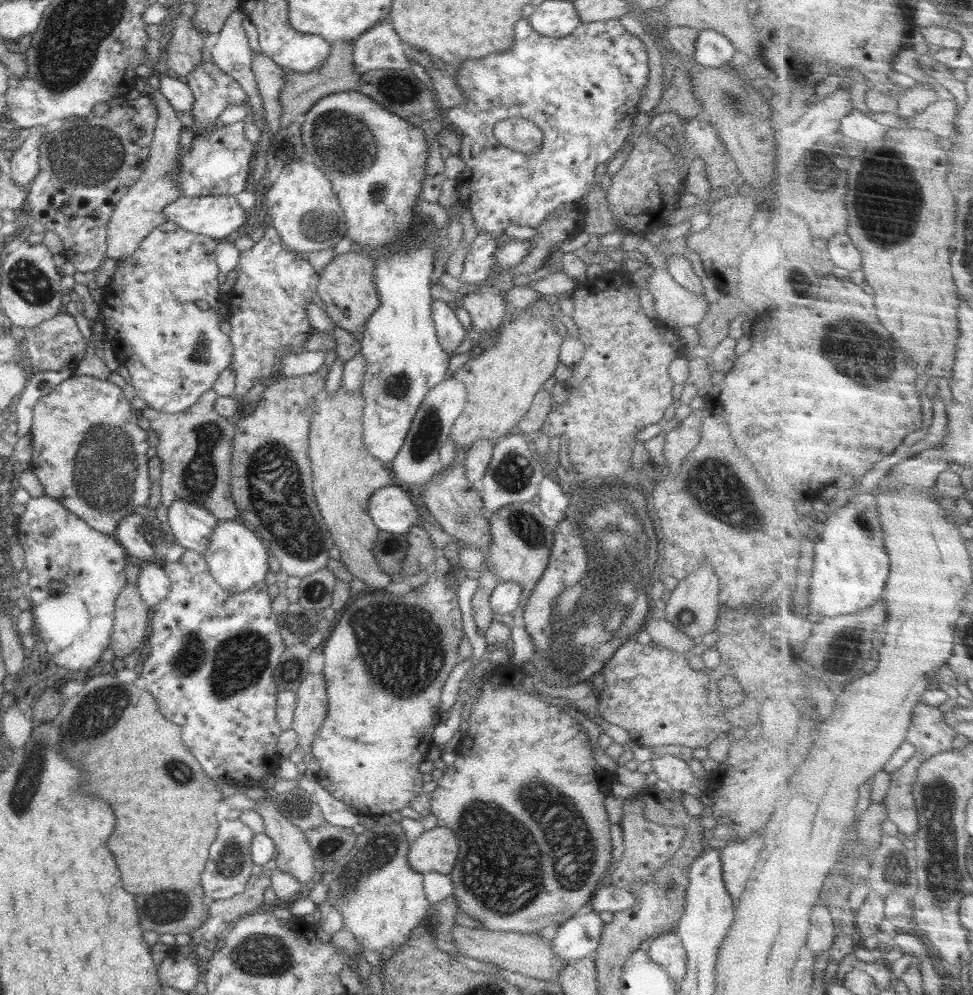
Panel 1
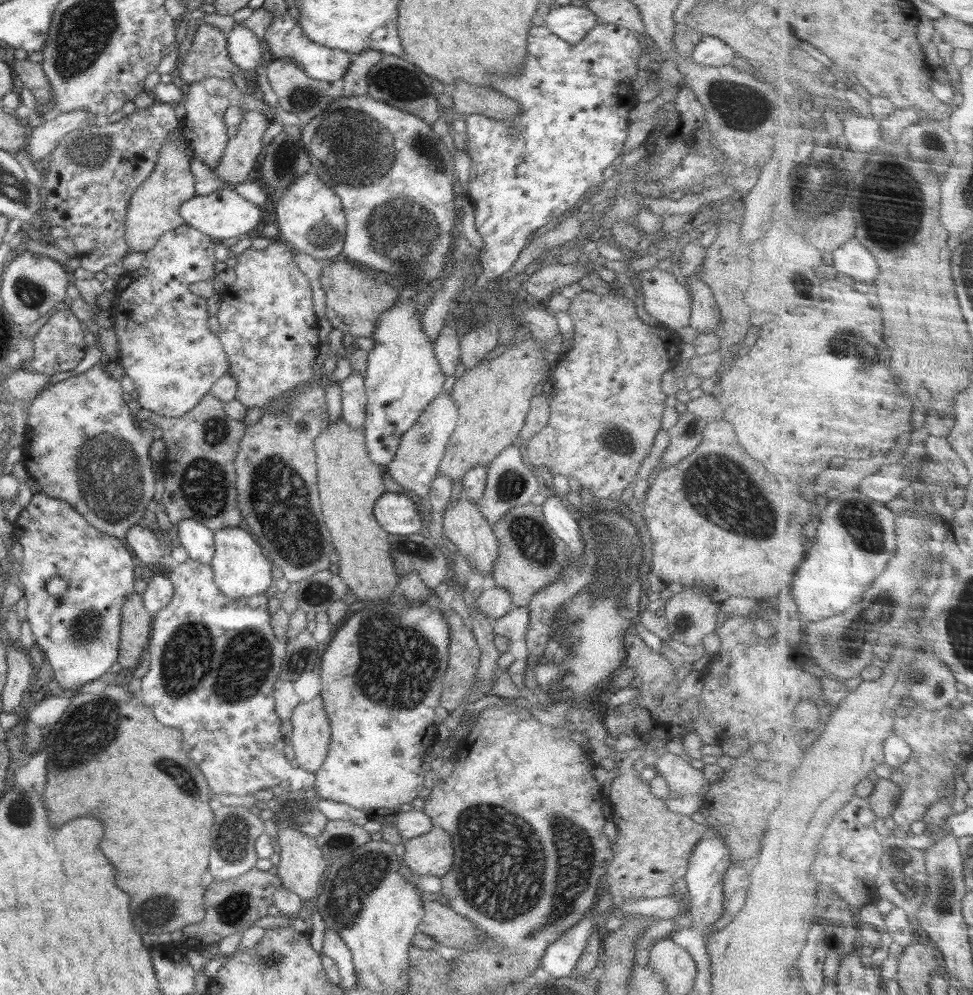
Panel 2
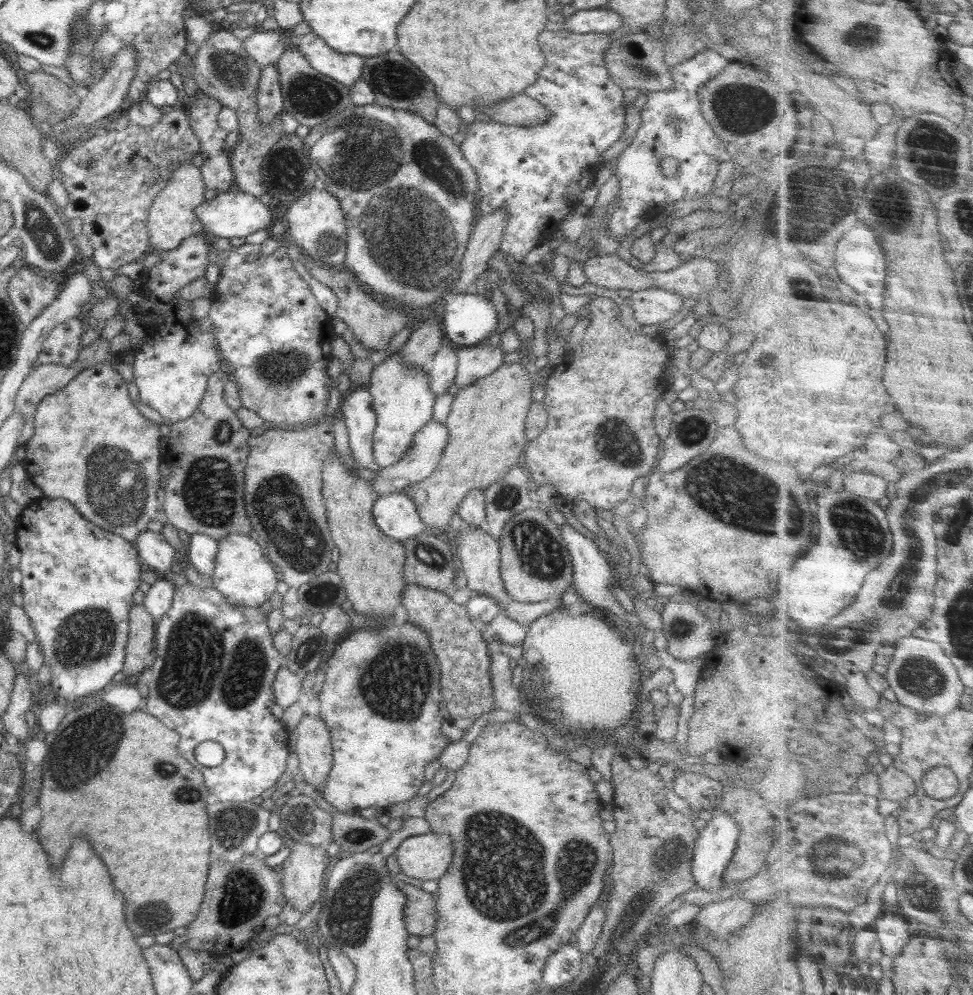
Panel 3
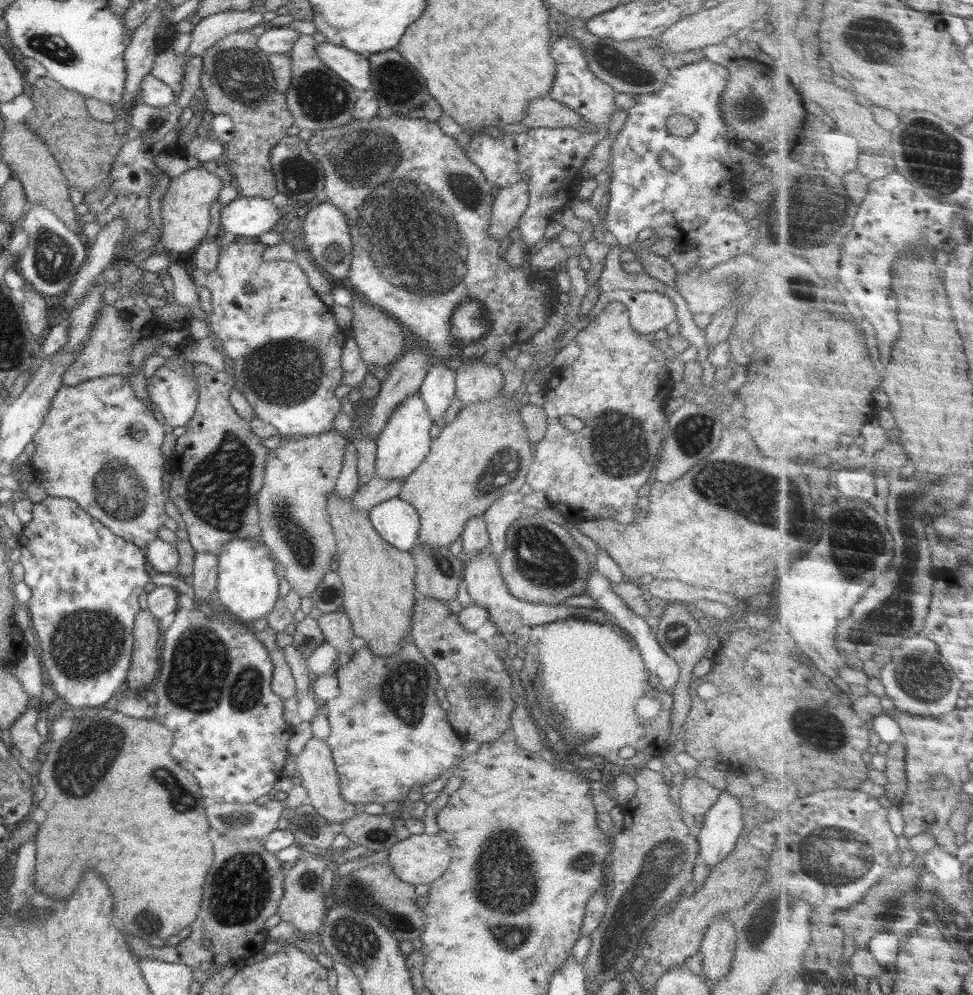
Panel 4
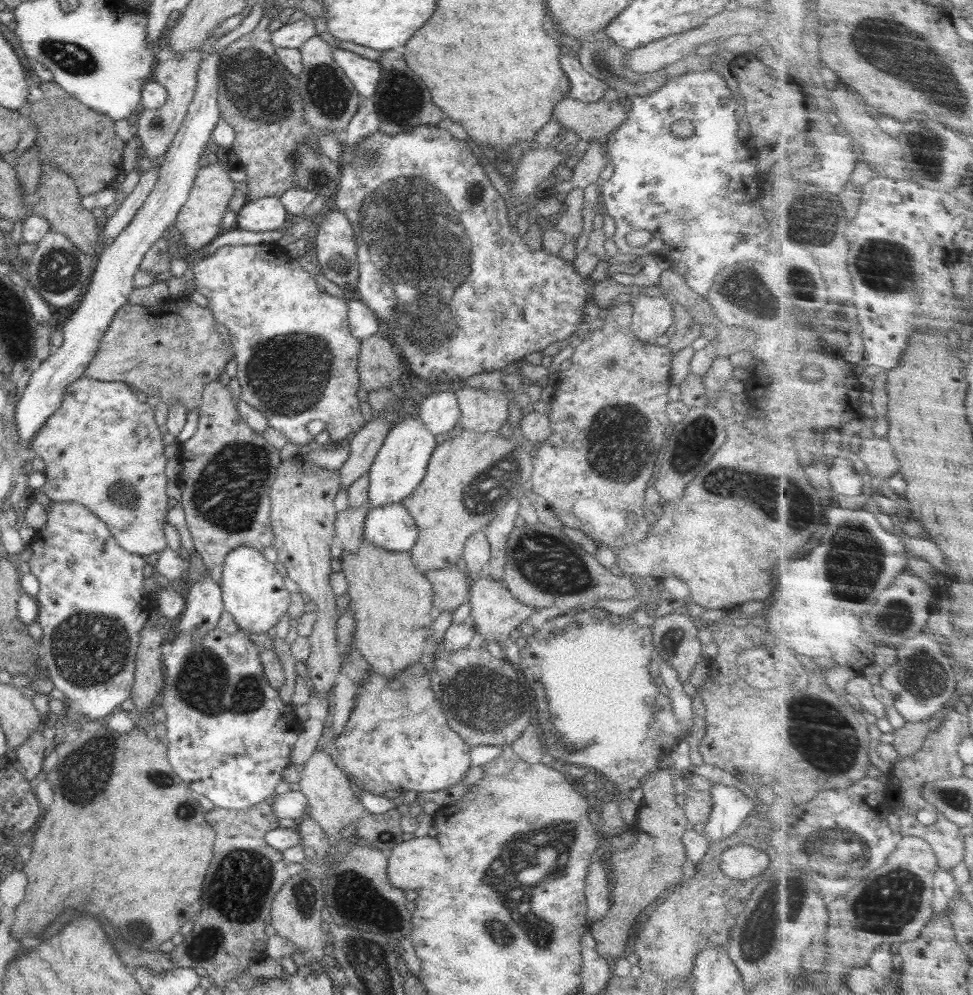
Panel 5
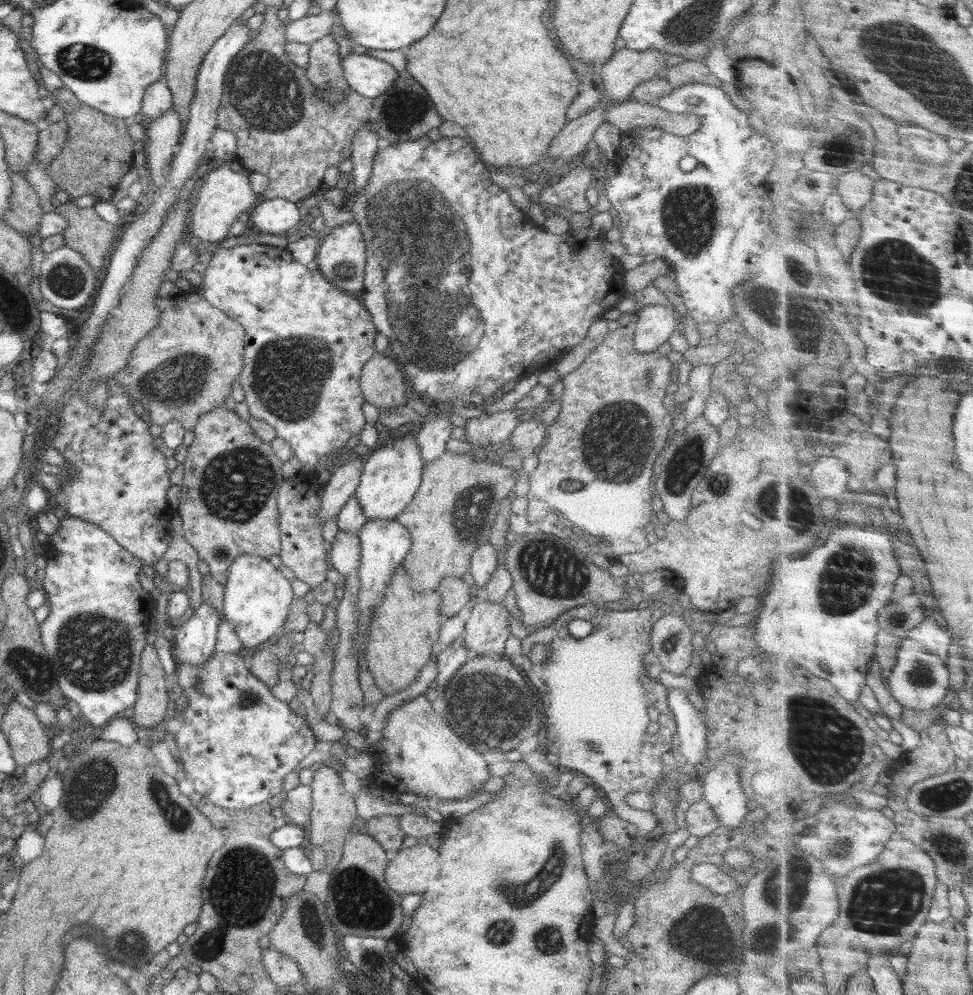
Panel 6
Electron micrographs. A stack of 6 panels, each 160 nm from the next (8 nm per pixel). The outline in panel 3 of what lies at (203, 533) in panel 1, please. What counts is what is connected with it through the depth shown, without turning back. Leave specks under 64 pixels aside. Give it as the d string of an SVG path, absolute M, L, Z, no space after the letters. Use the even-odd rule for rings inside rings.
M193 534L189 541L188 556L194 570L211 580L217 567L217 542L205 534Z

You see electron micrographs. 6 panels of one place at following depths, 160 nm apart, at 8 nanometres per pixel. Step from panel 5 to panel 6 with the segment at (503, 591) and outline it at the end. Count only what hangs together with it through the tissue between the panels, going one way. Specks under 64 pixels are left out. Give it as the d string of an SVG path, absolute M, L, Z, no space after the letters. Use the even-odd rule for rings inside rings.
M481 595L479 602L472 604L472 616L465 622L464 648L471 655L502 656L505 652L505 643L511 636L508 626L509 617L509 612L505 608L498 606L498 604L490 604Z

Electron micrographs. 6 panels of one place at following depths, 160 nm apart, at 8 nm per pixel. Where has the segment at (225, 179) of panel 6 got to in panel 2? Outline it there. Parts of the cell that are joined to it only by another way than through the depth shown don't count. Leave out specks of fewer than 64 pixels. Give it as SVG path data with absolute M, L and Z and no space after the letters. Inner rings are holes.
M181 130L172 132L171 136L175 136L178 142L164 144L160 148L160 158L156 162L156 168L129 198L124 238L132 252L145 253L156 244L164 232L172 232L174 228L186 225L182 217L178 215L178 207L184 201L195 197L198 192L195 187L195 176L190 170L190 160L184 152L189 145L182 140L180 135Z

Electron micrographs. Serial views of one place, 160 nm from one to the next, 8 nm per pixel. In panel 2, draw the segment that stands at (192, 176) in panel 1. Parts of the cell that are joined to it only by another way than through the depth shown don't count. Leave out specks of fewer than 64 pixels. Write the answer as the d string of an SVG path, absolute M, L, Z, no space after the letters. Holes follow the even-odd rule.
M248 111L243 116L236 135L228 140L220 166L214 172L223 182L223 188L244 184L263 150L262 134L271 124L272 121L266 119L262 111Z

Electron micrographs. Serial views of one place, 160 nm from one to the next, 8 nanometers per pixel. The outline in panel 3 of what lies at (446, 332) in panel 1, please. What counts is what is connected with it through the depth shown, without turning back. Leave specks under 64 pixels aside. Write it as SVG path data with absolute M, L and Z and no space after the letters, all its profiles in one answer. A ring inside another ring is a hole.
M444 339L427 371L431 391L436 397L455 389L456 375L457 351L455 345L452 341Z

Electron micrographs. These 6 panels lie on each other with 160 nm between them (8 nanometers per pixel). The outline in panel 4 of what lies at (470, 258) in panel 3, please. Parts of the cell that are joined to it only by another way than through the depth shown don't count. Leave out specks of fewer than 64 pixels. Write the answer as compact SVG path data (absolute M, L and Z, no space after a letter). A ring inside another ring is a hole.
M521 180L506 189L496 191L495 199L490 212L490 233L493 238L504 240L512 233L520 221L529 203L527 195L527 180Z

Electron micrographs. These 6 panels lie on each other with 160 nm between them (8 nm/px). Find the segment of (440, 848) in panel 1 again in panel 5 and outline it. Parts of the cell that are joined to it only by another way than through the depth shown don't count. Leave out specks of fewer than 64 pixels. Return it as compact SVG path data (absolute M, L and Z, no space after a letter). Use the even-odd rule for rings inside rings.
M428 835L403 840L387 855L387 877L403 891L426 887L447 866L438 840Z

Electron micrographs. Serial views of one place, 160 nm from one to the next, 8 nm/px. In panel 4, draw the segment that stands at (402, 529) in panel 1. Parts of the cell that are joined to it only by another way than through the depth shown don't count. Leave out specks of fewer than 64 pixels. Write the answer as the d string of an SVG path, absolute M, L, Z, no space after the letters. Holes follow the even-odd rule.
M400 497L379 502L369 510L371 525L388 544L409 551L420 541L419 514Z

